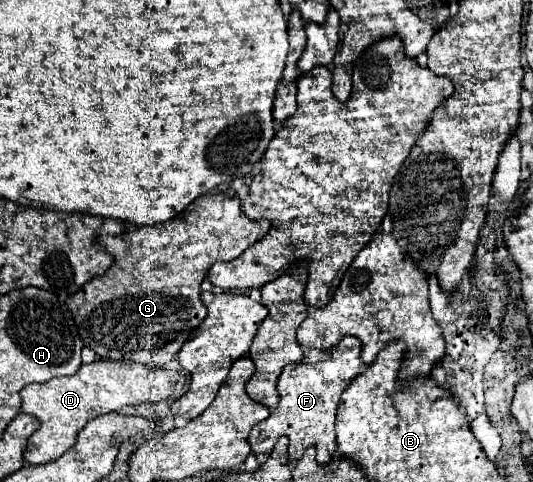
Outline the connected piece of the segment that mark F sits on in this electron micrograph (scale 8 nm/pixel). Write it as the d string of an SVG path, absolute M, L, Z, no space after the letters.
M345 337L339 341L339 345L319 351L311 349L305 353L305 357L329 357L321 361L301 361L301 363L291 363L287 365L279 379L277 379L277 391L281 395L279 405L271 411L271 415L257 423L251 433L249 433L249 445L251 453L257 457L260 465L265 463L277 443L279 437L289 439L289 449L287 457L289 461L297 459L295 453L303 453L307 447L315 445L317 447L317 463L319 465L329 465L331 459L335 457L335 411L339 405L339 397L345 391L345 387L353 381L353 377L359 375L361 371L361 343L355 337Z

